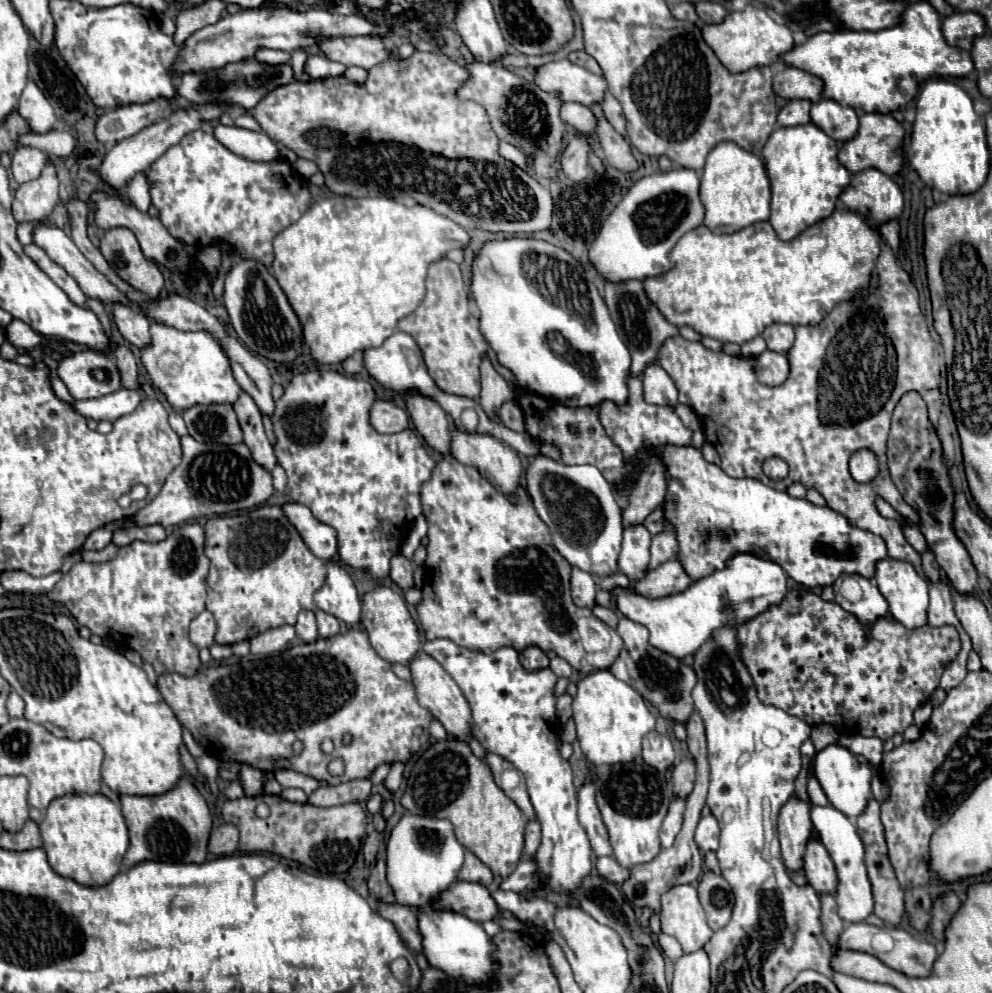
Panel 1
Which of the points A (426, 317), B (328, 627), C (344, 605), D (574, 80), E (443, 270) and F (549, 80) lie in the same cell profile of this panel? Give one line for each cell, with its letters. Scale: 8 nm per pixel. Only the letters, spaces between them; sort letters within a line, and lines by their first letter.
A E
B
C
D F

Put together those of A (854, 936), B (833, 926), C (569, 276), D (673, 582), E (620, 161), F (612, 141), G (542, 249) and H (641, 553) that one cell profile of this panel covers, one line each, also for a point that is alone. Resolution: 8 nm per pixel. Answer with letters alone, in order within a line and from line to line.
A
B
C G
D
E F
H

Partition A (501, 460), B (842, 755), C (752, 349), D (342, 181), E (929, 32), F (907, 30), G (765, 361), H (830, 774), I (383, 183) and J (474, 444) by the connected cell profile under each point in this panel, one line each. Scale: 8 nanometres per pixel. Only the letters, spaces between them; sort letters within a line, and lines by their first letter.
A J
B H
C
D I
E F
G

